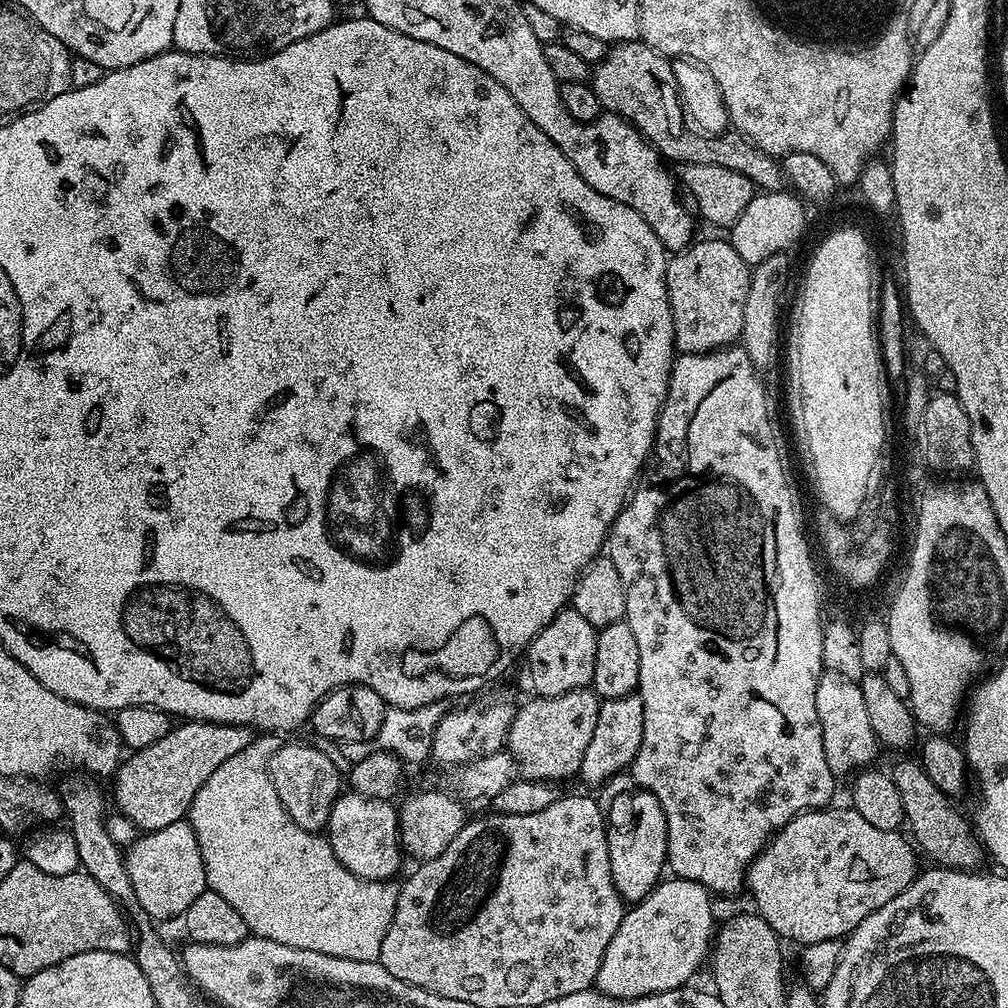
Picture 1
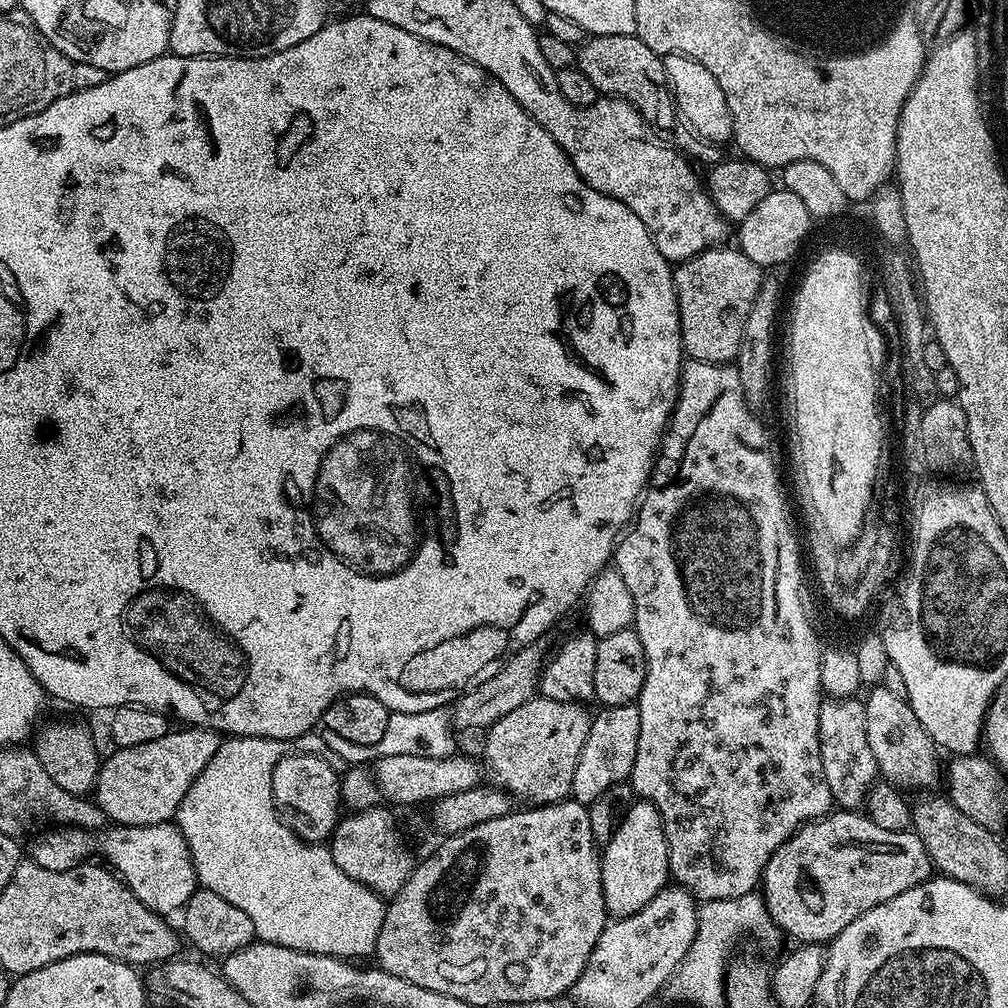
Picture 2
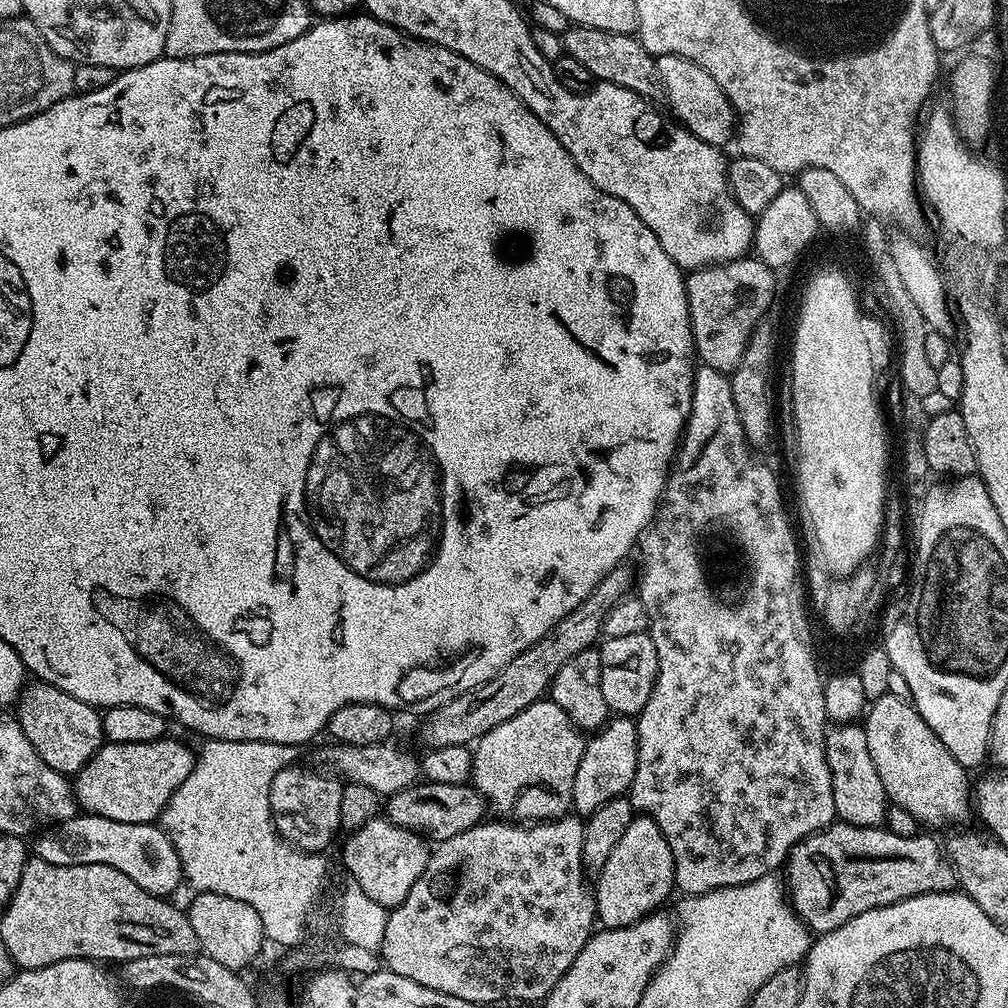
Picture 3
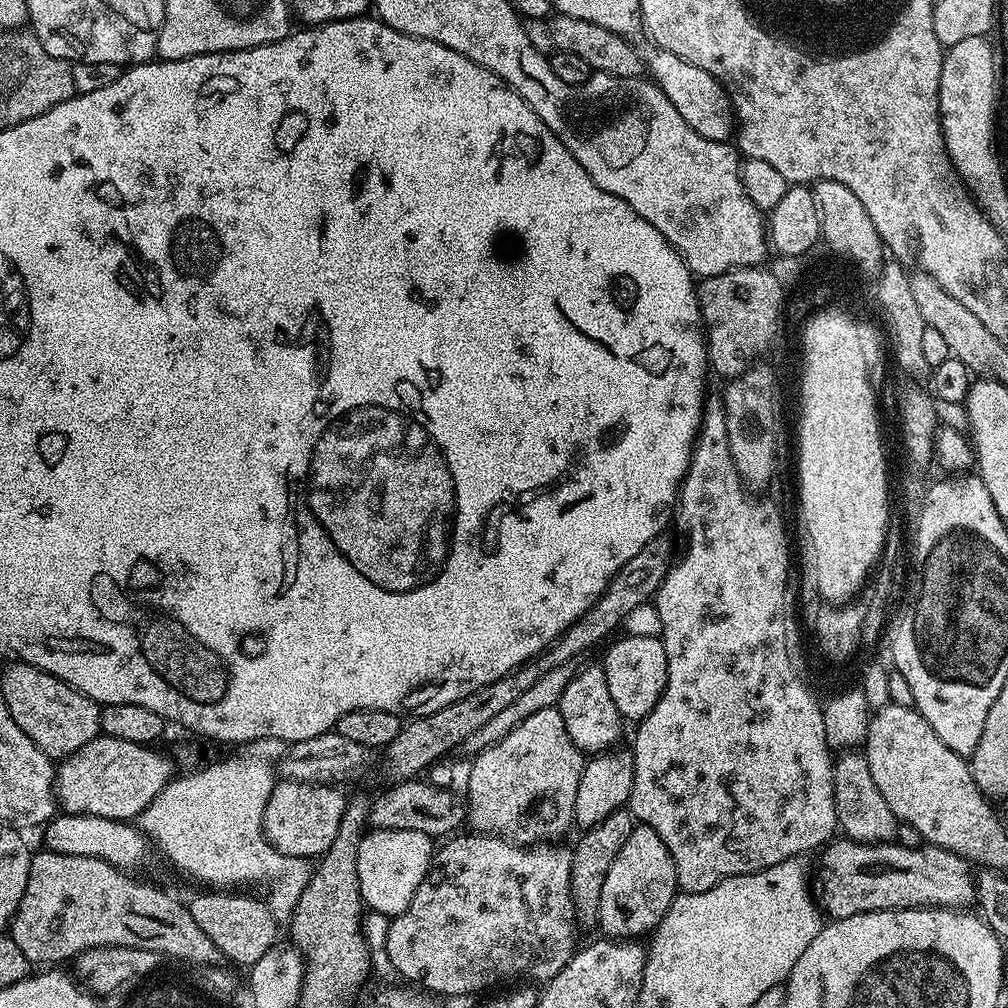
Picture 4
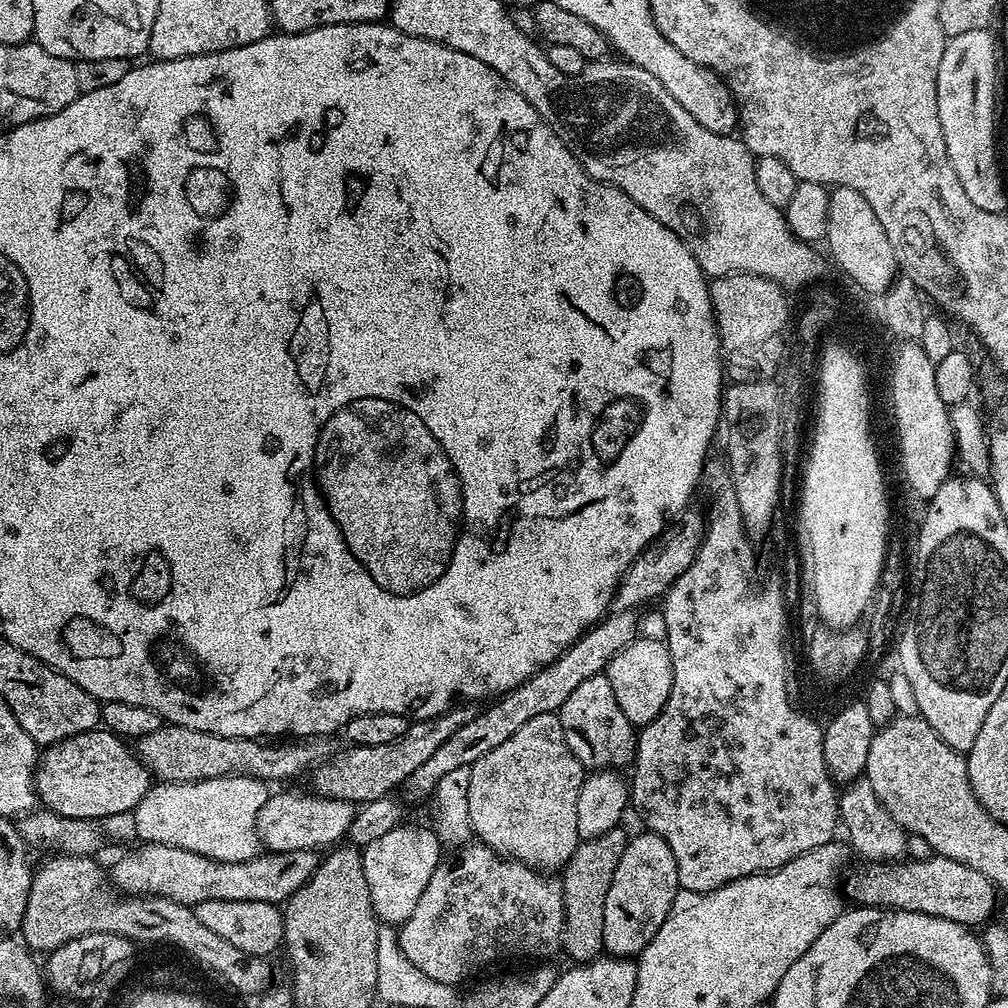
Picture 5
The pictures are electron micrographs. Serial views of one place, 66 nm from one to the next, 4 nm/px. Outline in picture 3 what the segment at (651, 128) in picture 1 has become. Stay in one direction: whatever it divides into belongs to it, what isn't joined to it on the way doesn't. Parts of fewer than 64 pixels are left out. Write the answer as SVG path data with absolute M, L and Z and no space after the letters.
M572 26L563 34L562 41L564 41L563 51L578 58L578 62L582 62L582 66L586 66L586 70L590 70L590 74L597 81L614 86L626 86L626 90L634 90L645 98L652 98L655 92L661 91L656 57L640 45L635 35Z

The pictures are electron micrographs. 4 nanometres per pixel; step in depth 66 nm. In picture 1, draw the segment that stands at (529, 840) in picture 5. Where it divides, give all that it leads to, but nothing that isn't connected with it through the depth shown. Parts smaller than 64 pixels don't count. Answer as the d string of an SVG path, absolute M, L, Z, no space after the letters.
M586 687L561 696L533 695L531 699L517 707L506 741L507 751L518 762L519 775L526 780L551 782L561 782L567 776L575 777L598 722L601 697L591 687Z

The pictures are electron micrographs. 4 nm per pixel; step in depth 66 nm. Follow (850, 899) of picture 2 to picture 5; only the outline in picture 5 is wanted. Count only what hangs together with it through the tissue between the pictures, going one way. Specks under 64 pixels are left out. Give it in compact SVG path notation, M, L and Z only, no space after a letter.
M933 854L925 860L908 858L903 862L864 862L861 865L842 880L843 895L860 906L930 914L969 926L987 925L992 920L992 911L995 913L998 908L996 885L988 881L986 874L962 862L954 862L954 858Z

